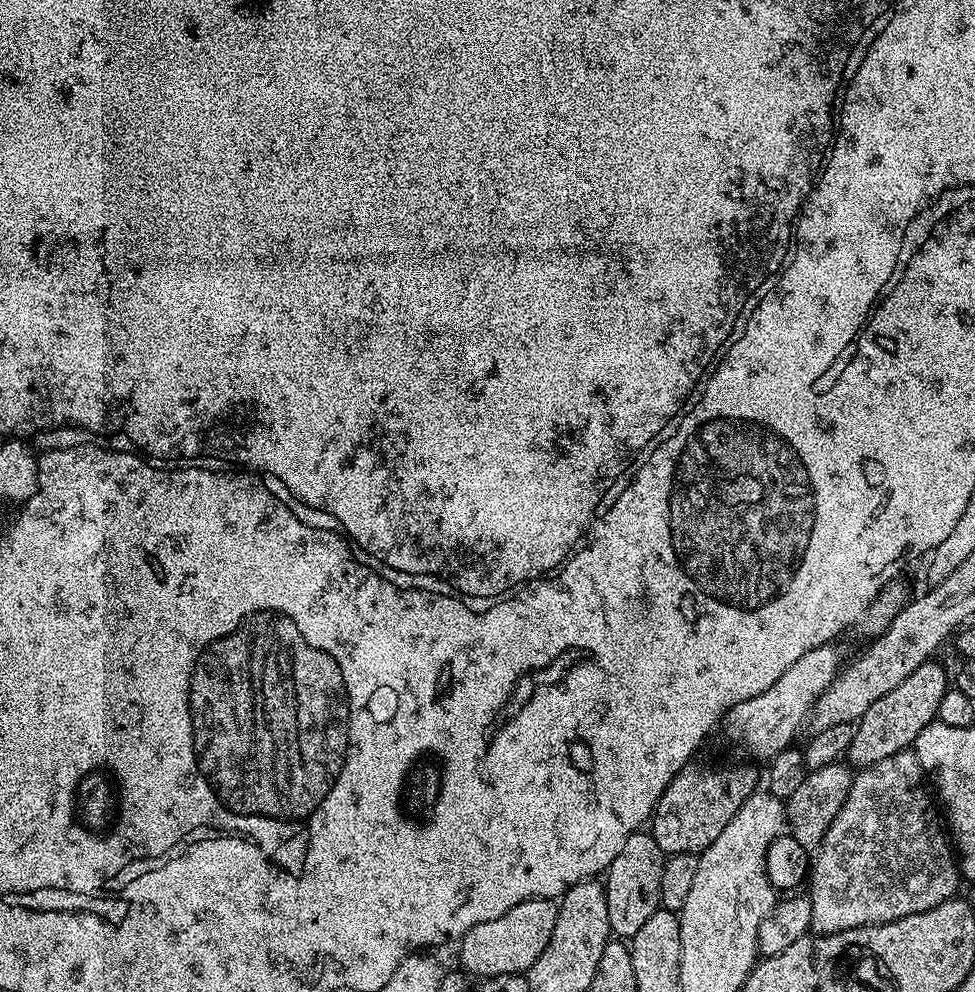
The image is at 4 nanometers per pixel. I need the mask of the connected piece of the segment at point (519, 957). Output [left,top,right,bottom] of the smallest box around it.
[458,899,557,976]

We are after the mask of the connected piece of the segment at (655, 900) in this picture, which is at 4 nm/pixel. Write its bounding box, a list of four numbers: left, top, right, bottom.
[602,830,665,938]

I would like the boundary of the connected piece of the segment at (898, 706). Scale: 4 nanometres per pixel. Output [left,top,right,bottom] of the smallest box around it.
[844,662,950,769]

